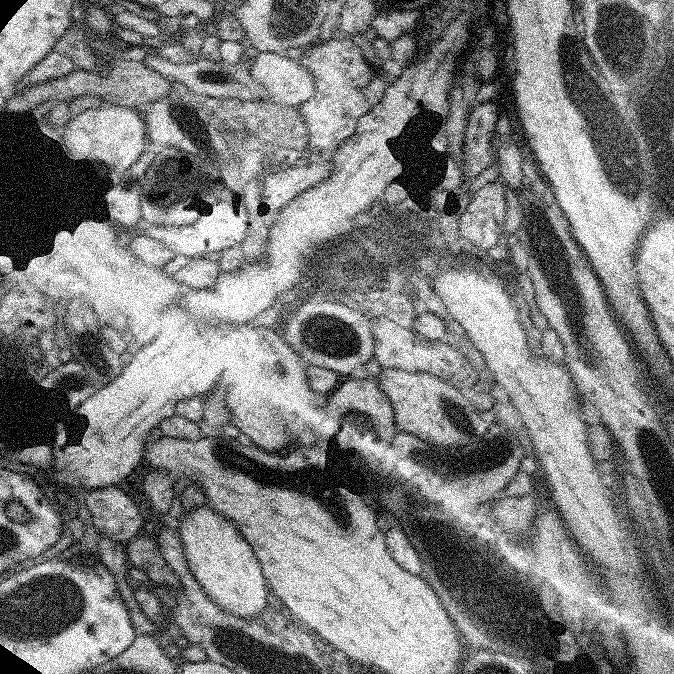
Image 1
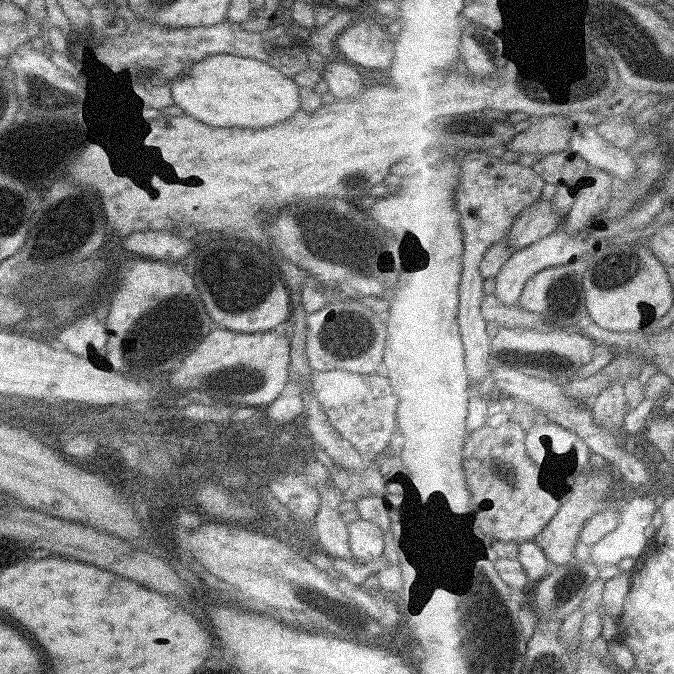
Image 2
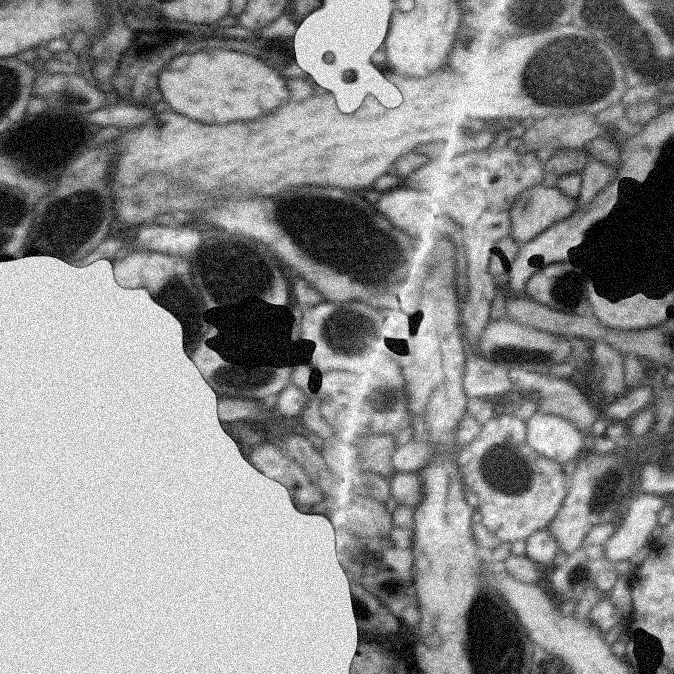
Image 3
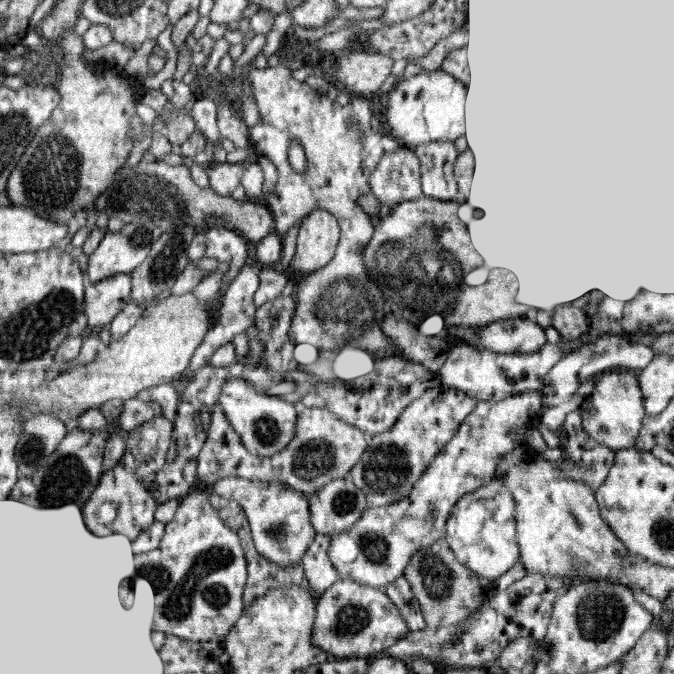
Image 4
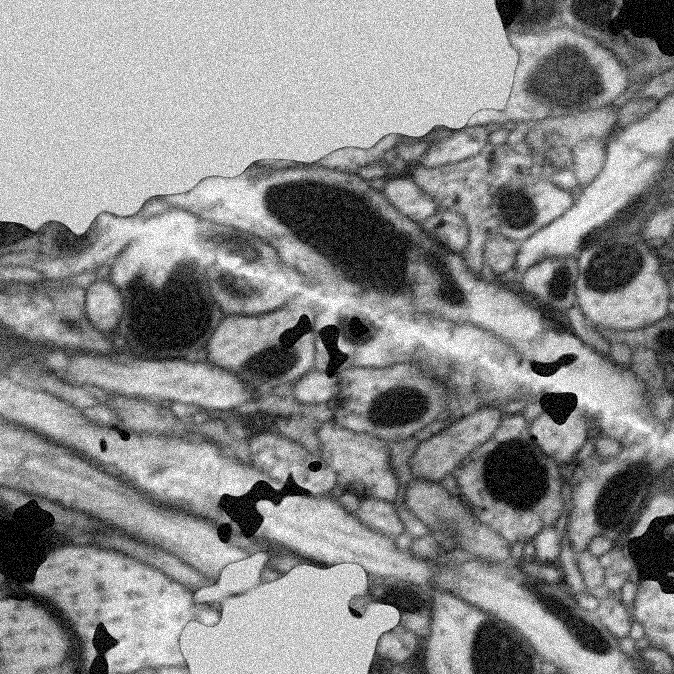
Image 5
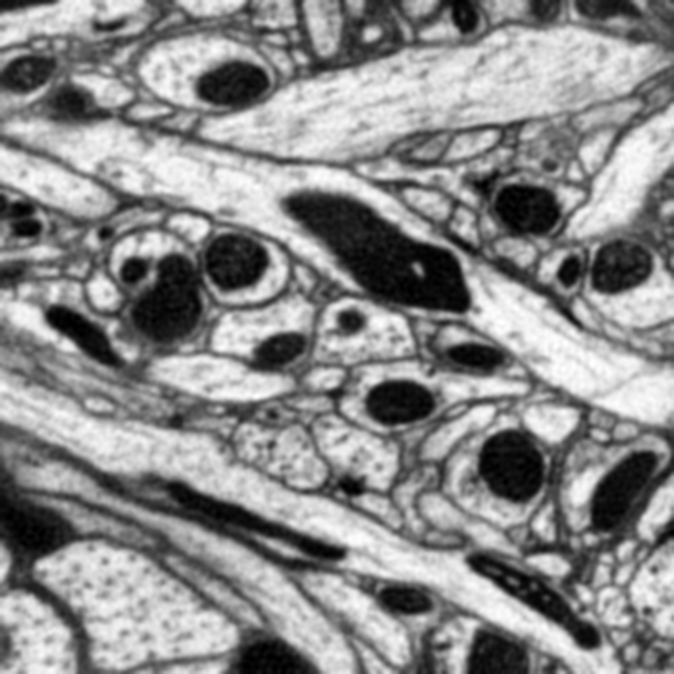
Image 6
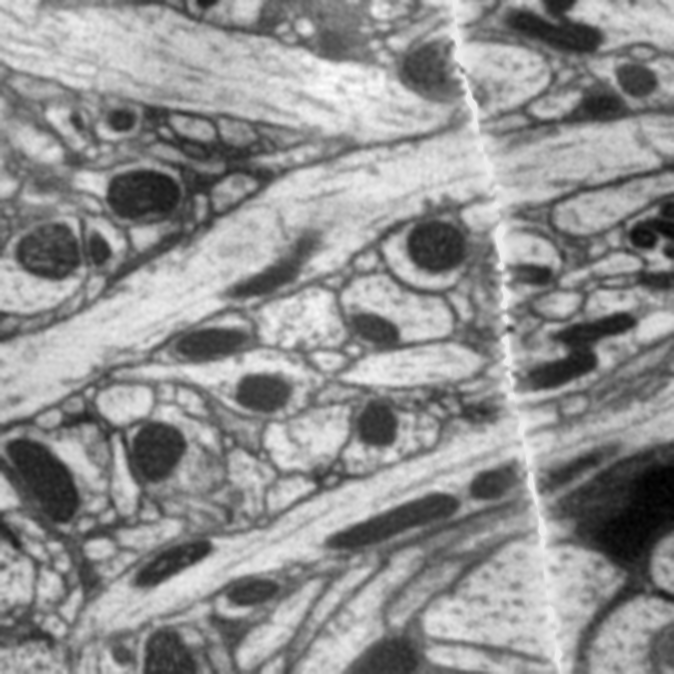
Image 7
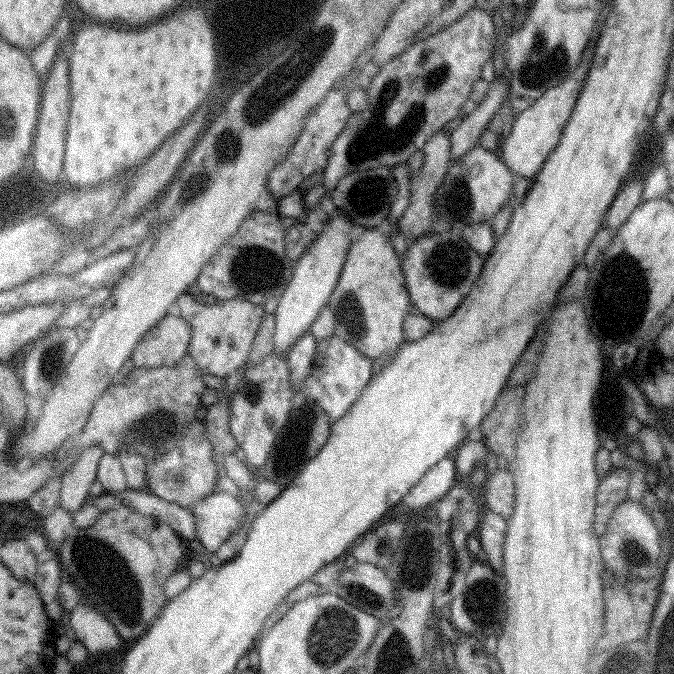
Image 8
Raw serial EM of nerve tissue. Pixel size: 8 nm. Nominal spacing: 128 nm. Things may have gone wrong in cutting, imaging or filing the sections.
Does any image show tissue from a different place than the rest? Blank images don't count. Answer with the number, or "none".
4

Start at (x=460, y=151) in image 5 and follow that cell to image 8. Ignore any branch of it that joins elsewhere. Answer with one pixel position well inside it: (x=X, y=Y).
(x=491, y=537)

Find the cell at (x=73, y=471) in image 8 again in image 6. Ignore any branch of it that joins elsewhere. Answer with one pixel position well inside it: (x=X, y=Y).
(x=443, y=515)

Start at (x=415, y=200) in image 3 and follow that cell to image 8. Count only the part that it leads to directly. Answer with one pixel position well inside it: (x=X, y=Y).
(x=437, y=481)

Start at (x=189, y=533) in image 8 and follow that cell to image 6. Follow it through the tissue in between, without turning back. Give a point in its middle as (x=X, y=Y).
(x=544, y=527)

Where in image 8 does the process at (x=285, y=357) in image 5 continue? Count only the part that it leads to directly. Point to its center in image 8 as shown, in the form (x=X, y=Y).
(x=369, y=301)

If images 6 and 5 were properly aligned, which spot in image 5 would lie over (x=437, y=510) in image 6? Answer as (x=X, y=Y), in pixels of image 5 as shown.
(x=444, y=513)

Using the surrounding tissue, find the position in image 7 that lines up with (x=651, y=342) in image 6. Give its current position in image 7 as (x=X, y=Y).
(x=20, y=331)

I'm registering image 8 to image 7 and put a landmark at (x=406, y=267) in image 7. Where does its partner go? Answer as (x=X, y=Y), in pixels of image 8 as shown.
(x=414, y=284)

